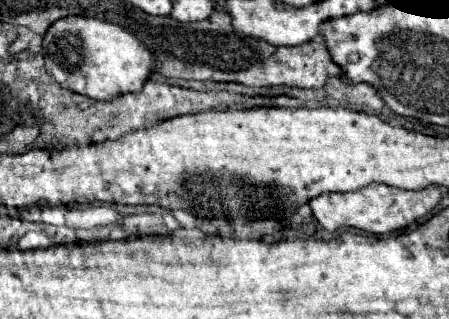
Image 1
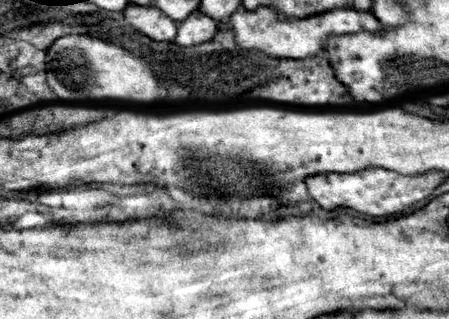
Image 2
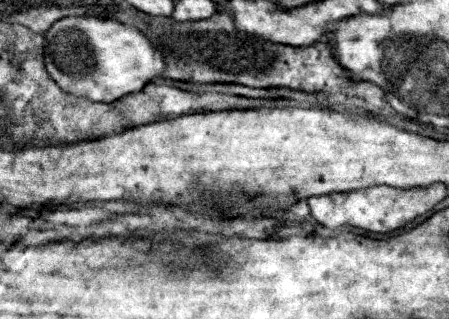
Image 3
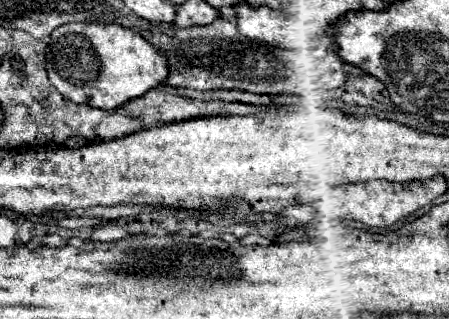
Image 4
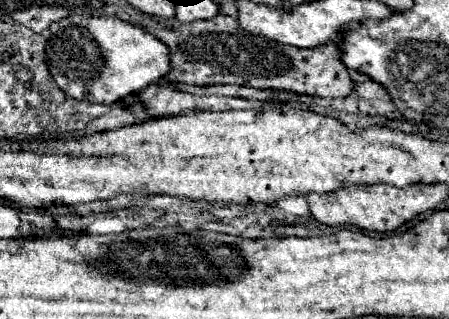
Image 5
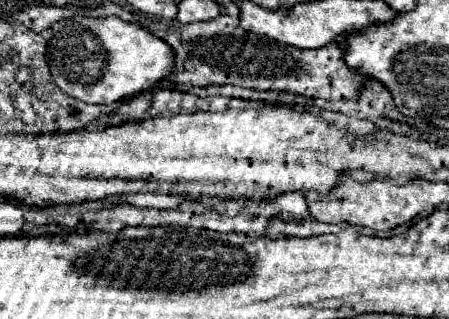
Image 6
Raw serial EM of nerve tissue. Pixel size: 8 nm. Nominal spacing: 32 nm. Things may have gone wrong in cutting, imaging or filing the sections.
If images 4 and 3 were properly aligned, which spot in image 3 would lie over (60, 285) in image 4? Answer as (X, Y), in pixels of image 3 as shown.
(59, 279)

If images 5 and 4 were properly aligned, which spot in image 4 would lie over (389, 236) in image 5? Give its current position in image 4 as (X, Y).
(388, 230)

